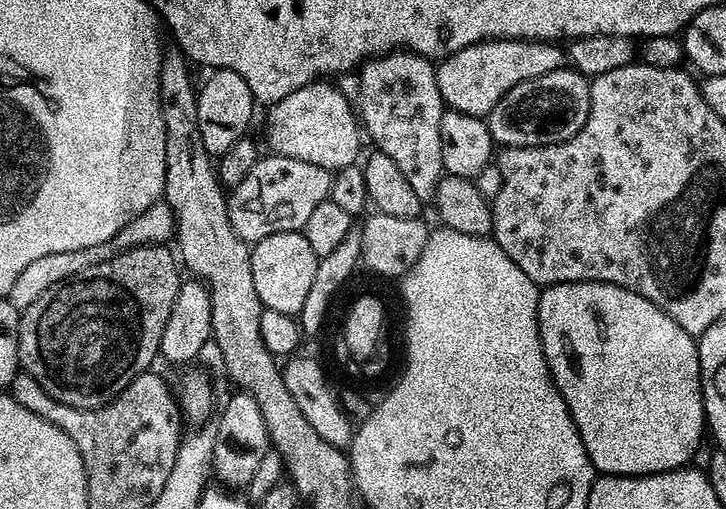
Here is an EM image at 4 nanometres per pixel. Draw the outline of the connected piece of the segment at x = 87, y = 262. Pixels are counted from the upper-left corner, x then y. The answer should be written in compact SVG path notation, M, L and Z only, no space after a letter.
M163 202L151 204L142 214L138 214L118 234L113 240L102 242L98 246L90 246L86 250L62 250L62 254L46 254L42 258L37 258L35 262L30 262L22 274L18 274L18 279L14 281L14 286L10 286L6 299L8 299L17 310L29 308L50 286L61 284L63 280L68 280L71 276L79 276L90 266L101 264L104 260L114 258L120 252L128 252L138 246L147 244L167 245L176 235L176 219L170 210L170 206Z

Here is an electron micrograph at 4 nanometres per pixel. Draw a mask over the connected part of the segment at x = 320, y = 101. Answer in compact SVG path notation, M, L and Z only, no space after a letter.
M317 82L286 94L282 102L267 109L268 125L264 132L273 153L286 158L298 158L298 162L310 162L329 170L345 168L357 163L360 152L362 128L354 111L353 101L347 100L339 87L332 82Z

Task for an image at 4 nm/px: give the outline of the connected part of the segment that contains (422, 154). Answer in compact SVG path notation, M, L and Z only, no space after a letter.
M397 50L364 61L358 75L358 116L367 139L369 136L376 143L373 144L375 151L386 154L386 158L391 158L398 170L402 170L420 201L431 201L440 177L445 175L440 127L446 105L438 90L436 64L416 52Z

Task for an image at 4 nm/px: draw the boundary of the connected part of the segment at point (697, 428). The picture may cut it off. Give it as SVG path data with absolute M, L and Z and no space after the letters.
M593 280L549 284L540 293L536 320L540 324L540 341L544 357L556 390L566 402L568 413L574 418L574 426L586 446L586 454L595 466L597 473L606 476L649 476L655 472L675 472L683 468L695 457L696 449L701 447L703 436L706 436L704 418L704 391L700 388L700 349L697 341L674 318L670 318L661 308L654 306L642 294L634 294L622 286L603 284Z

